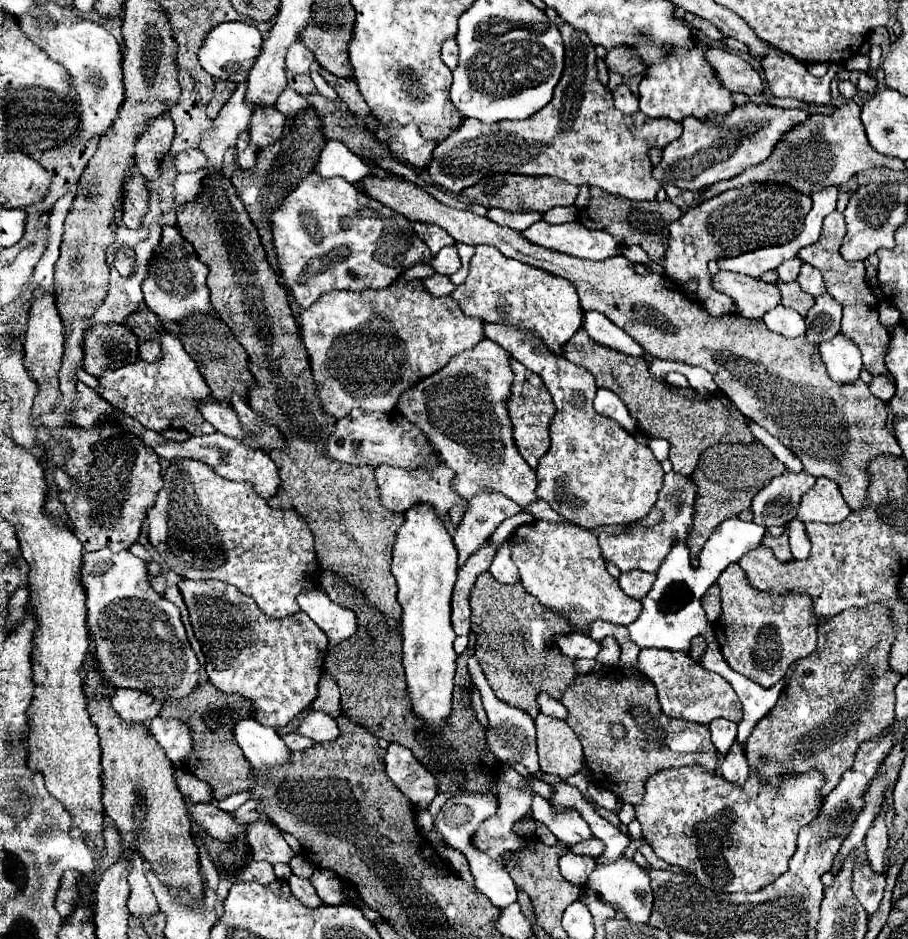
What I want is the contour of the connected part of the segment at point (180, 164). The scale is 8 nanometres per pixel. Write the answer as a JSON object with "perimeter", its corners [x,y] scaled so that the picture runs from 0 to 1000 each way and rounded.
{"perimeter":[[[208,160],[202,164],[195,164],[193,179],[197,183],[217,183],[228,179],[228,166],[221,160]]]}

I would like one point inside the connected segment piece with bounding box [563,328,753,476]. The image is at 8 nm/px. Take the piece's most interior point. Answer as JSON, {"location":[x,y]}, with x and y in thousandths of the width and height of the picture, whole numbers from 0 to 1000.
{"location":[761,448]}

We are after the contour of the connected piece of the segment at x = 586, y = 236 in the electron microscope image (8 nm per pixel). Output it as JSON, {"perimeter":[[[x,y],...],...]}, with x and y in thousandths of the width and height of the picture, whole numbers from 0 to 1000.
{"perimeter":[[[600,234],[589,236],[576,247],[587,260],[627,268],[627,273],[646,277],[666,277],[680,271],[680,258],[669,247],[644,243],[638,235],[624,239],[605,239]]]}

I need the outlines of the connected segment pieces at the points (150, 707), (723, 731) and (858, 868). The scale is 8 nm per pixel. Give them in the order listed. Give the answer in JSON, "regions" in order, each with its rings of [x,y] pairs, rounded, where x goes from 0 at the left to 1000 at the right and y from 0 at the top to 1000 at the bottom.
{"regions":[[[[129,733],[122,748],[127,758],[140,771],[162,769],[169,763],[173,763],[180,752],[180,745],[171,745],[166,739],[155,735],[144,735],[144,733]]],[[[790,765],[781,771],[781,777],[783,777],[783,790],[787,792],[790,801],[801,803],[801,799],[805,797],[805,792],[812,786],[812,771]]],[[[944,916],[939,924],[939,952],[950,963],[955,973],[961,973],[968,967],[972,948],[975,948],[975,933],[964,931],[957,922],[957,916]]]]}

